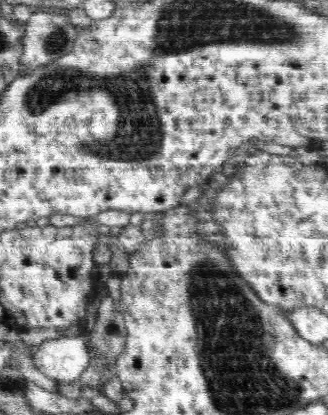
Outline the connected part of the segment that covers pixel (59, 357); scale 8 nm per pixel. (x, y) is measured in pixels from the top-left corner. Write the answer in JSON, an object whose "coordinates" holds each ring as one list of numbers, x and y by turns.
{"coordinates":[[72,333,43,341,32,356,34,367,56,382,74,383,93,358,86,335]]}

